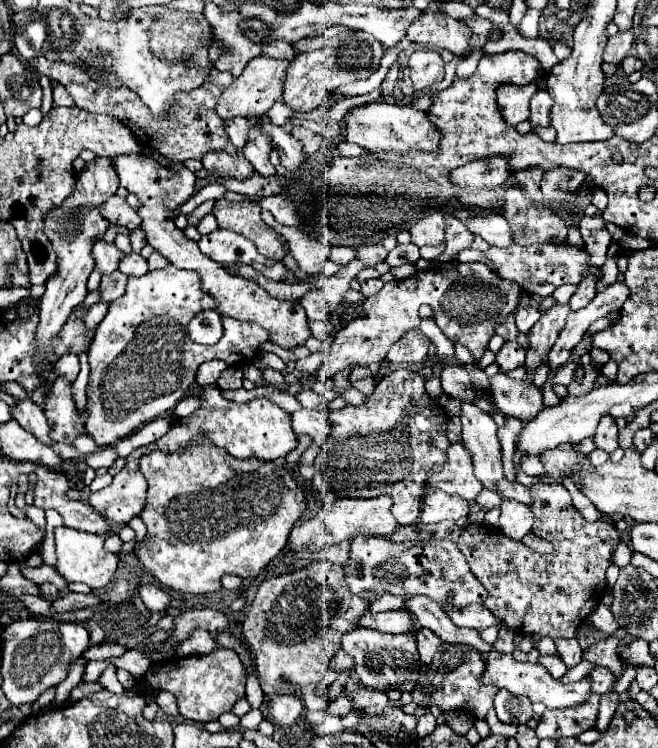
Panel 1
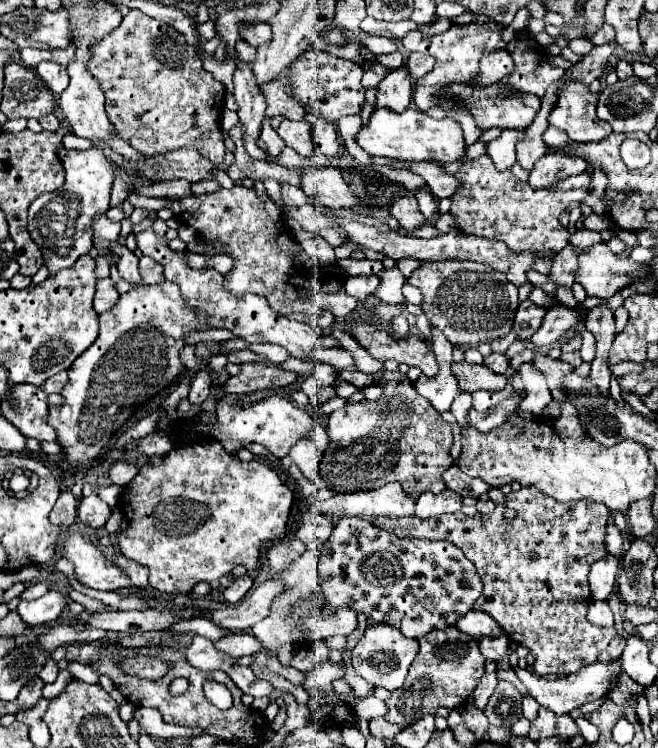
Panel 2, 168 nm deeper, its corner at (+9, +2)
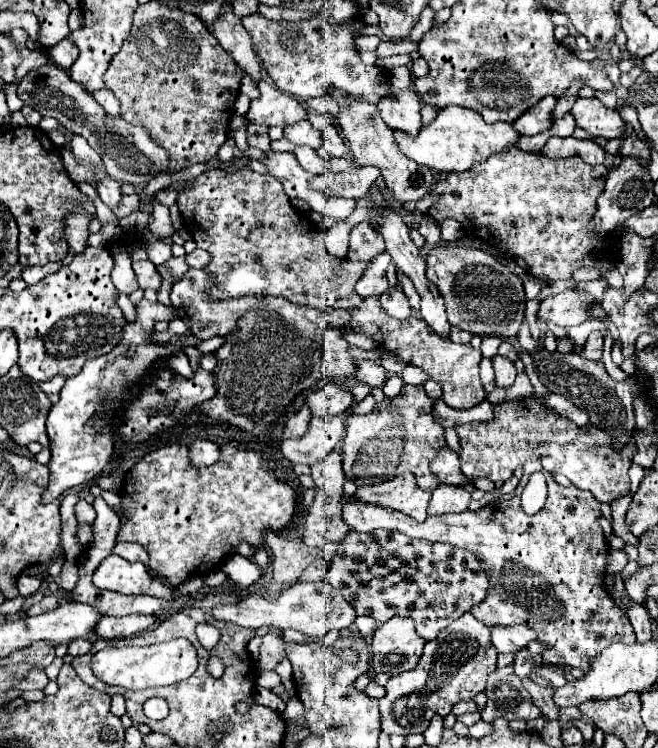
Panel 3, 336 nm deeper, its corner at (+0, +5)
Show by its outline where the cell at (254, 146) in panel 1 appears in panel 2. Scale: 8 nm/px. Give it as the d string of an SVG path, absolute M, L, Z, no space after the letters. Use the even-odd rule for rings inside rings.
M249 62L237 64L233 72L235 84L235 100L237 100L238 117L244 129L244 141L247 154L257 160L265 160L267 154L257 146L256 141L260 136L261 124L265 117L265 98L259 92L257 80L253 78L253 70Z

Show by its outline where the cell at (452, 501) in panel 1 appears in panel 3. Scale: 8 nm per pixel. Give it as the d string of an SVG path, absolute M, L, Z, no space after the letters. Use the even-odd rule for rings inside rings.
M440 485L432 491L432 499L428 505L428 515L444 515L444 513L460 513L466 511L470 503L470 493L462 487Z

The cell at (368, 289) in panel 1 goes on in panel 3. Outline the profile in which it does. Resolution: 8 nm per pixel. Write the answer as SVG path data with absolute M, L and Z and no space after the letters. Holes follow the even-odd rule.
M384 251L378 257L374 257L360 281L356 283L356 293L360 297L380 297L382 293L388 291L388 279L386 279L386 269L390 265L390 255Z

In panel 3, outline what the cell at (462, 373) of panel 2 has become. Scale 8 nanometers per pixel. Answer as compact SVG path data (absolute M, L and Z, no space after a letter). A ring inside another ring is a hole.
M364 299L360 307L352 309L352 321L350 327L354 333L366 333L370 335L378 347L402 357L408 361L408 355L412 355L412 365L424 369L430 379L434 379L442 391L442 401L454 409L470 409L472 403L480 403L484 399L484 389L480 383L480 351L472 349L472 345L456 345L450 339L442 339L430 331L430 327L416 317L410 317L406 321L398 321L386 311L382 311L378 299Z

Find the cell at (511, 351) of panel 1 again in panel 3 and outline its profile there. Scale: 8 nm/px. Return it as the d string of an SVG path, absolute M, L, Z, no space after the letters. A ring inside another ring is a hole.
M496 355L492 359L492 367L496 371L496 387L510 387L516 379L516 367L510 359Z

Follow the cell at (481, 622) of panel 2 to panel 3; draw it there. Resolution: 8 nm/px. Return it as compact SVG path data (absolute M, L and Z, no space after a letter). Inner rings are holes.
M526 625L492 629L492 643L498 649L498 653L516 653L518 649L524 649L534 639L536 639L534 631Z

